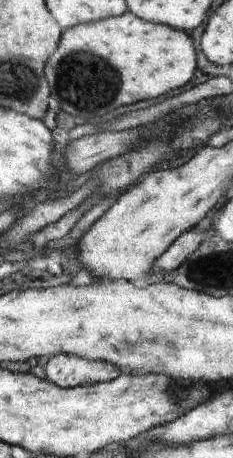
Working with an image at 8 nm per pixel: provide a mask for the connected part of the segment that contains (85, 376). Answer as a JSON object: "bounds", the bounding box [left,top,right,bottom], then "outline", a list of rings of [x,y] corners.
{"bounds":[44,354,120,388],"outline":[[[60,354],[50,357],[44,372],[50,383],[69,388],[112,381],[119,376],[120,370],[108,362]]]}

